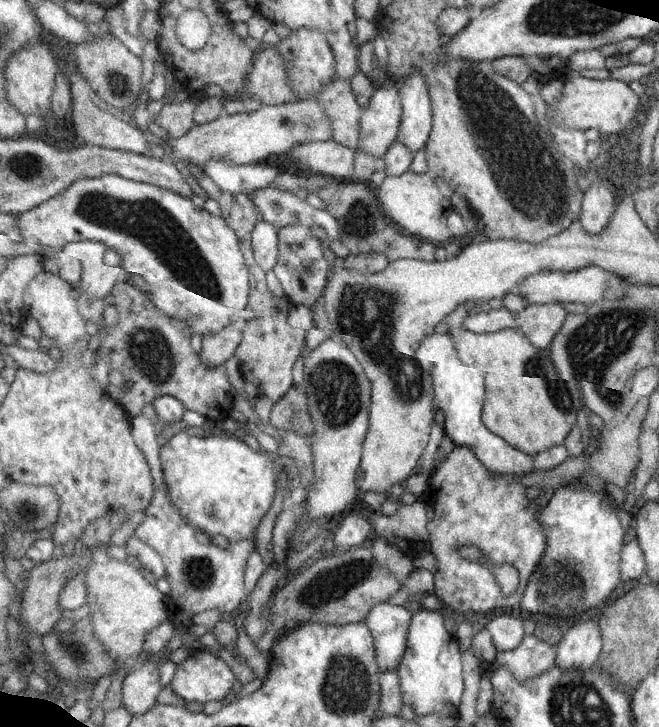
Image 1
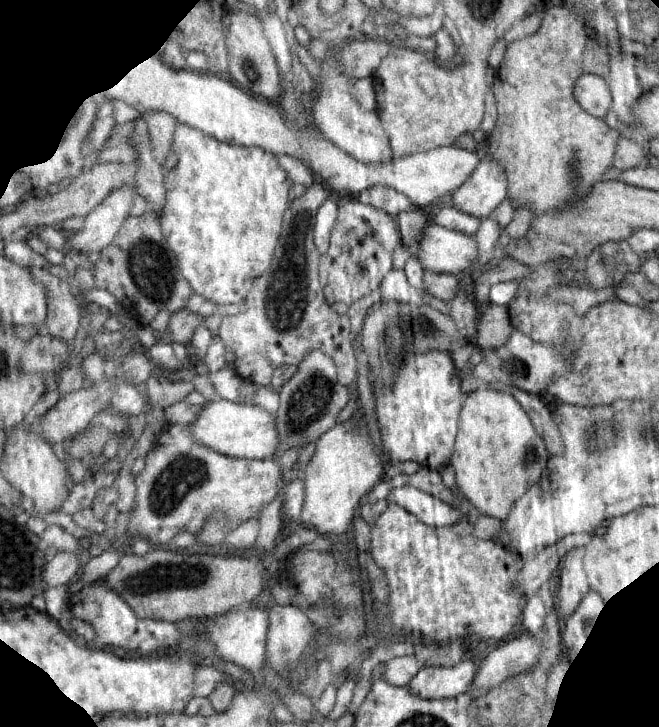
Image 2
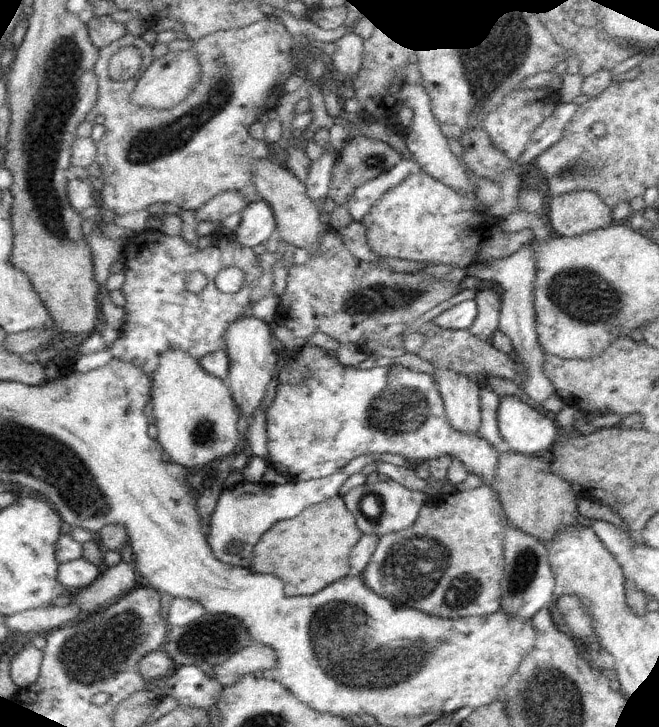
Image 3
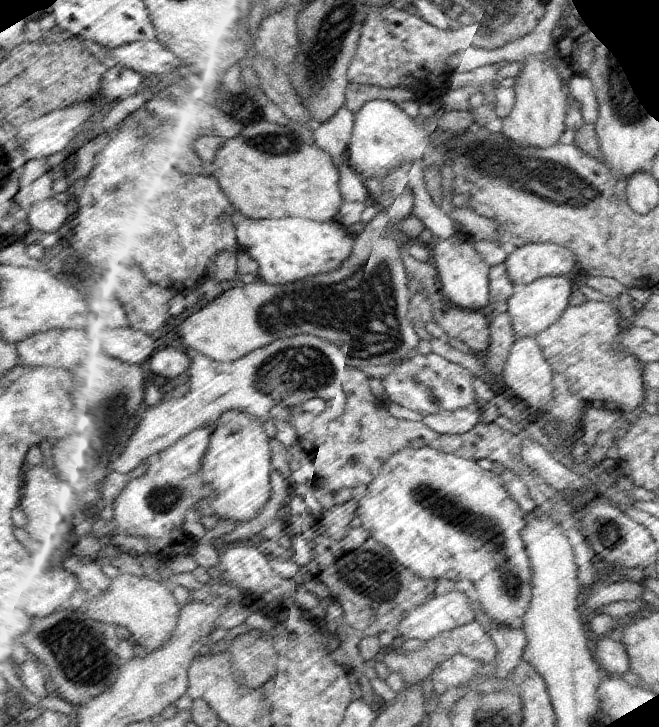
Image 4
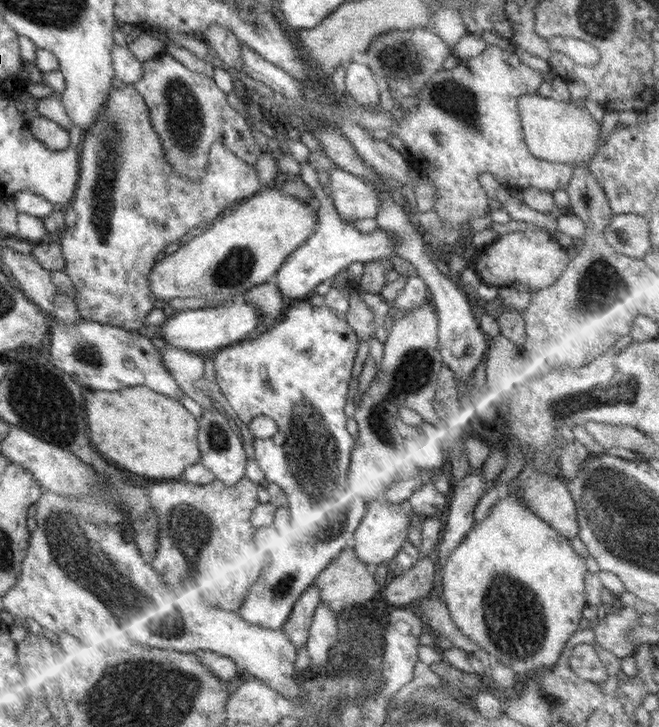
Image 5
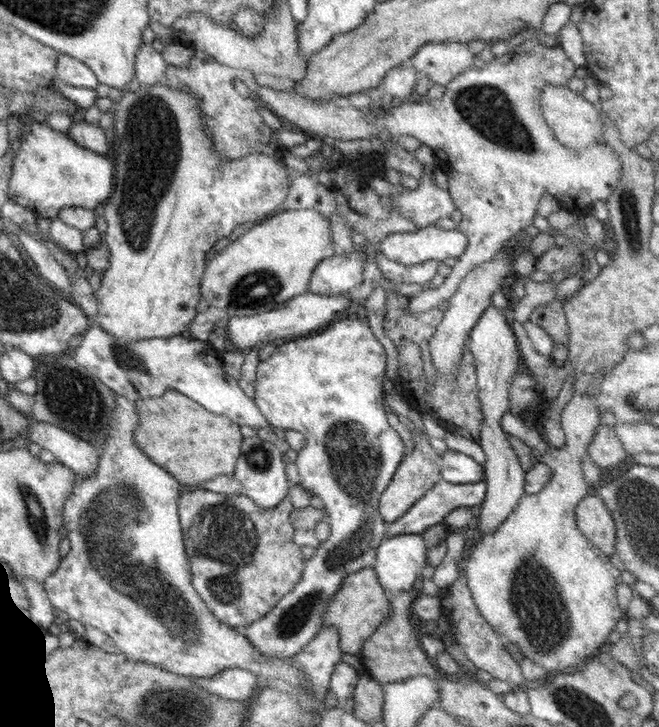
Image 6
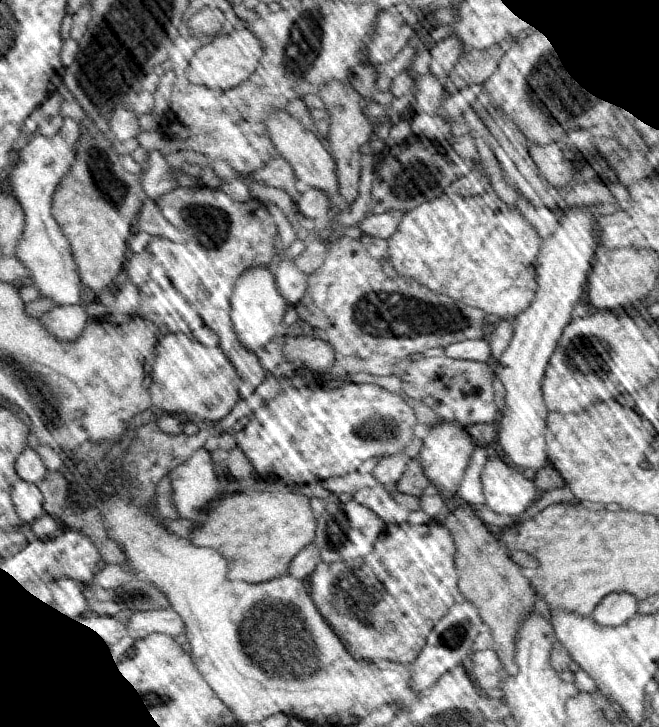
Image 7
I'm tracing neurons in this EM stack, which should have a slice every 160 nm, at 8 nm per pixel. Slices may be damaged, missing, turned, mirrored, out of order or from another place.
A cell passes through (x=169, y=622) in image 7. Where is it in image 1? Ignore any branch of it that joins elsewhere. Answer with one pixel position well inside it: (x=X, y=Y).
(x=656, y=539)

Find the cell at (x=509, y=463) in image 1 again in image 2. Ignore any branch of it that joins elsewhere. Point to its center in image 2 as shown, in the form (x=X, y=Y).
(x=417, y=420)

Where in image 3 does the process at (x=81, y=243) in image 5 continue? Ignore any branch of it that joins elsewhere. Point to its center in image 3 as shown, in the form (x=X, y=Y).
(x=81, y=441)

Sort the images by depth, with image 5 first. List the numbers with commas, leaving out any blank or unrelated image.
5, 6, 3, 7, 2, 4, 1

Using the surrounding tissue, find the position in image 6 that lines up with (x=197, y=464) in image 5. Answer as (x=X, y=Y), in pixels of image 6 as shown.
(x=240, y=472)

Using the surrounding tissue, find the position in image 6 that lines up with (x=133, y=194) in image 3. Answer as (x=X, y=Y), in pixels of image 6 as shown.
(x=430, y=122)

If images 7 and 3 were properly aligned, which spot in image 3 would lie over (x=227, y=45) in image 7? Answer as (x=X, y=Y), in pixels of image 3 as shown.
(x=148, y=82)

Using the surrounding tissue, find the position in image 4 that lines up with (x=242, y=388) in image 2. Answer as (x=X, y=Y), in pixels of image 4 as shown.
(x=286, y=440)

